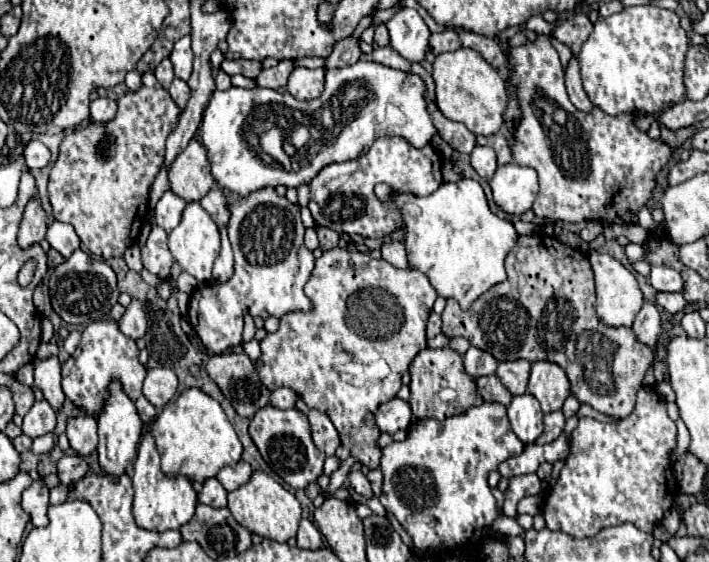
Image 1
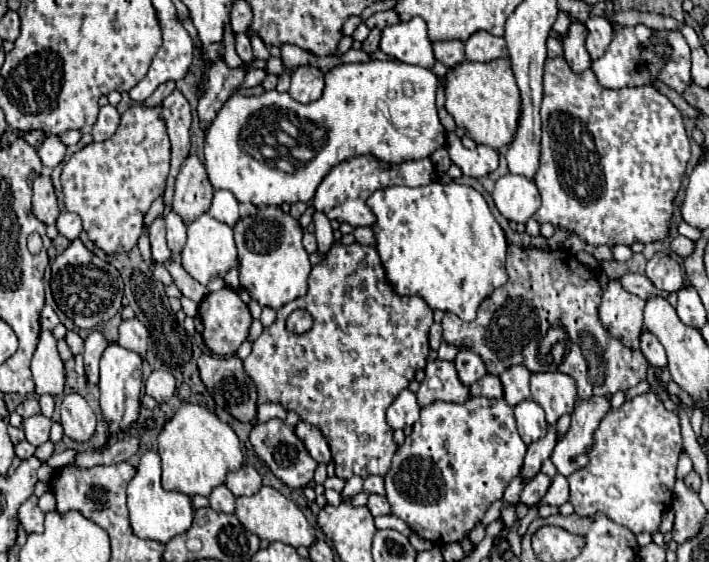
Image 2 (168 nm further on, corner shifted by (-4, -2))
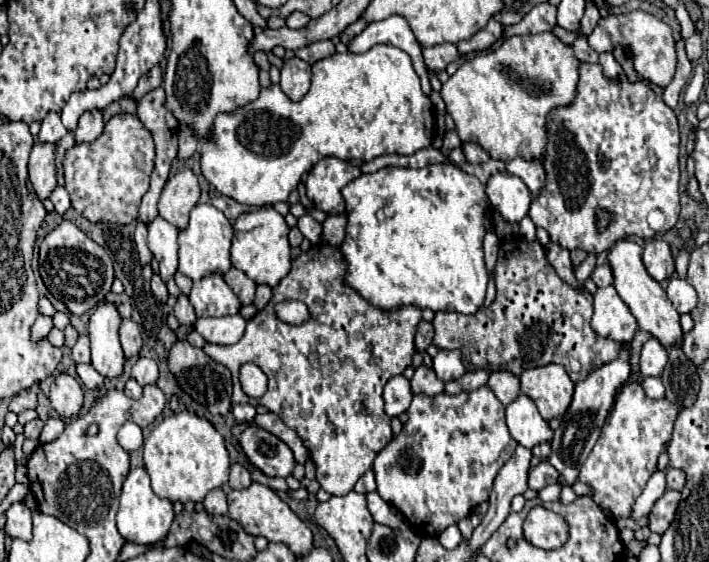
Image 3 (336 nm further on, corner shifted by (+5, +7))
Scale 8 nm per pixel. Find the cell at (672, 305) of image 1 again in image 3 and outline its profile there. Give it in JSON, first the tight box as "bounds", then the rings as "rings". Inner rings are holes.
{"bounds":[591,264,613,286],"rings":[[[605,264],[605,266],[597,266],[597,268],[593,270],[591,278],[593,278],[593,282],[595,282],[597,286],[609,286],[609,284],[613,282],[613,272],[611,272],[609,264]]]}

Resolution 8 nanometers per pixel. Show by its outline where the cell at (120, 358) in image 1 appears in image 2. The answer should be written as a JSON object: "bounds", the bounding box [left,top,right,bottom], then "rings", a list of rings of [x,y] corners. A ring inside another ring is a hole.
{"bounds":[84,331,108,383],"rings":[[[94,331],[88,335],[84,345],[84,369],[90,383],[98,383],[98,361],[106,349],[108,341],[102,337],[102,333]]]}

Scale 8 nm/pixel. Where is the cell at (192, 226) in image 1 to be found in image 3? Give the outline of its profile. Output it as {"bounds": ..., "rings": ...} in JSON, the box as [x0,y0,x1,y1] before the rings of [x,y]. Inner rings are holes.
{"bounds":[179,204,233,280],"rings":[[[197,204],[191,210],[187,228],[179,230],[179,272],[187,274],[193,280],[199,280],[207,274],[225,274],[231,268],[231,238],[233,228],[221,210],[213,204]]]}

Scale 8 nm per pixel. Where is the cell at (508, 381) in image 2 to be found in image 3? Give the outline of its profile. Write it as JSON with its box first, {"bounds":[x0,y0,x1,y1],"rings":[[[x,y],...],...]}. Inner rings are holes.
{"bounds":[487,370,519,406],"rings":[[[499,370],[499,372],[491,372],[487,386],[495,392],[495,396],[507,406],[509,402],[513,402],[519,396],[519,378],[513,376],[511,372]]]}

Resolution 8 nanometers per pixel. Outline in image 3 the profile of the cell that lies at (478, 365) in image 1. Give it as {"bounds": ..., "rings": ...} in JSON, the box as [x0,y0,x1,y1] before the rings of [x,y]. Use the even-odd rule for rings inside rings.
{"bounds":[433,350,465,382],"rings":[[[439,350],[439,354],[433,358],[433,370],[445,382],[461,378],[465,374],[461,350]]]}

